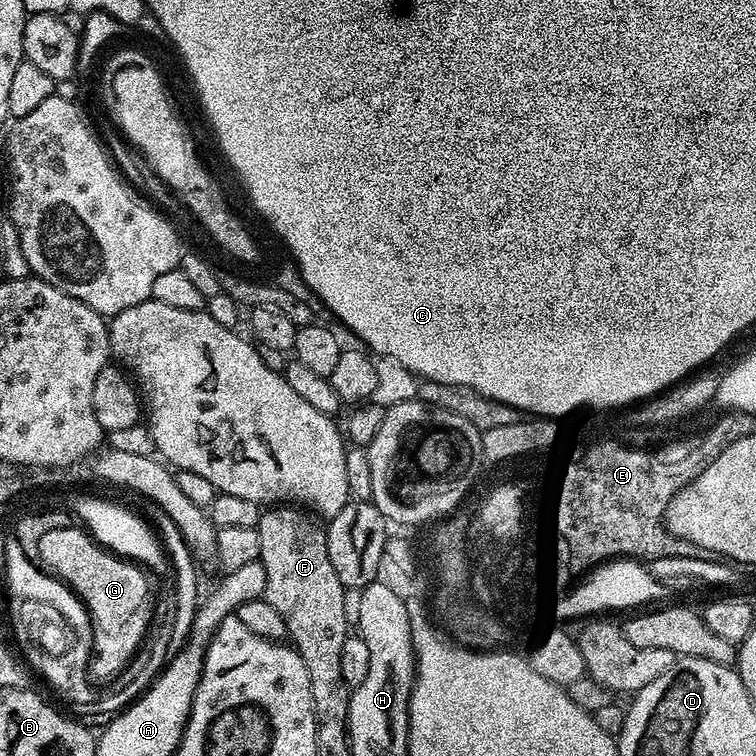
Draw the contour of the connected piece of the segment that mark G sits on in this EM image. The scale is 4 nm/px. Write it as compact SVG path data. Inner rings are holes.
M63 526L60 529L51 530L48 534L42 534L39 545L41 565L52 576L67 584L81 603L88 609L89 618L92 621L92 657L88 662L87 677L93 685L111 685L119 677L121 670L132 660L132 653L140 649L144 641L146 626L150 622L150 592L148 596L148 580L143 567L137 566L133 561L121 558L113 554L109 549L99 545L83 527L69 528Z

